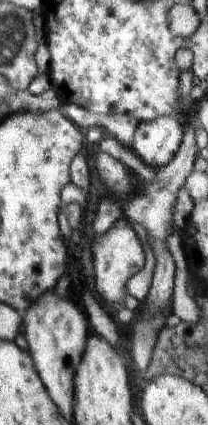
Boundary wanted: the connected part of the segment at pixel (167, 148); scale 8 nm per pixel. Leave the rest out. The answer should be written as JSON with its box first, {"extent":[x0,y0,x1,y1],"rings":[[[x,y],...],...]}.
{"extent":[130,116,183,170],"rings":[[[164,116],[151,122],[140,122],[130,149],[154,170],[163,168],[180,149],[183,138],[180,120]]]}

